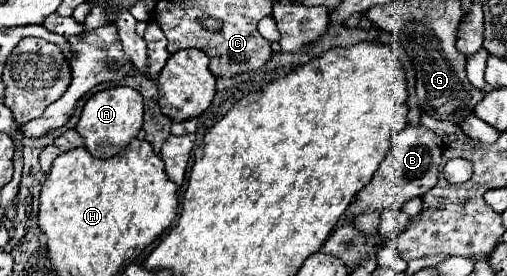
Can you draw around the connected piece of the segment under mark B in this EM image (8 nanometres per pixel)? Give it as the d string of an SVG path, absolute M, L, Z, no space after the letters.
M421 124L407 126L405 130L401 130L393 138L387 156L383 158L379 170L373 174L373 180L357 194L357 200L349 206L349 210L347 210L349 218L357 216L365 208L373 208L379 212L383 212L387 208L399 210L409 198L423 196L429 188L433 188L437 184L439 164L441 164L441 148L443 148L443 138Z

